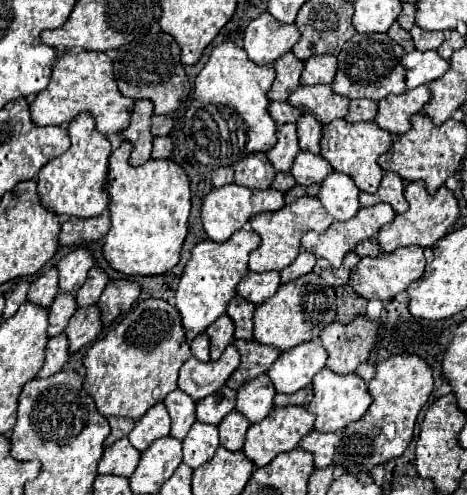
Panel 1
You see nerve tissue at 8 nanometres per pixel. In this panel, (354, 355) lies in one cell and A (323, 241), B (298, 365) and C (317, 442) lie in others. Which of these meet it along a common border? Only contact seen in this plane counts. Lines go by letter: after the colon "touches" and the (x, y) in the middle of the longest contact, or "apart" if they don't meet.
A: apart
B: touches (325, 349)
C: apart

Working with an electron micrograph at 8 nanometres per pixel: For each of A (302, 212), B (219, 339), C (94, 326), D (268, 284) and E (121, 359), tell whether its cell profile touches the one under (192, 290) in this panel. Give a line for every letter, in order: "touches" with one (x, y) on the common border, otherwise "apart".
A: touches (255, 248)
B: touches (214, 321)
C: apart
D: touches (239, 282)
E: touches (183, 327)

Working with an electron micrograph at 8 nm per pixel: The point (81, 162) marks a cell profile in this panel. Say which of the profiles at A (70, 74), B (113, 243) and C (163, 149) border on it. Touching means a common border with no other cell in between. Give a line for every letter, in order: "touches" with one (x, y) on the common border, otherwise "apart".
A: touches (93, 122)
B: touches (104, 181)
C: apart

